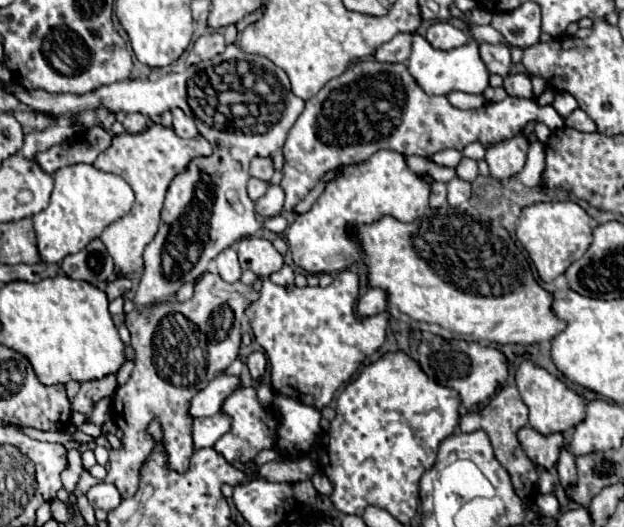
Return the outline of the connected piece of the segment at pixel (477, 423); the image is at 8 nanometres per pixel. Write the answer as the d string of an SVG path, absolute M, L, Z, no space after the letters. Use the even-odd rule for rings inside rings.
M517 387L499 389L497 395L481 411L465 413L459 421L459 429L463 433L483 429L489 435L495 457L507 469L507 473L511 475L511 481L513 481L513 487L515 487L517 495L525 497L525 499L533 499L535 497L535 483L537 483L537 469L535 469L535 465L531 463L531 459L525 455L523 447L517 441L517 431L523 425L527 425L527 405L521 401L521 395L517 391Z

